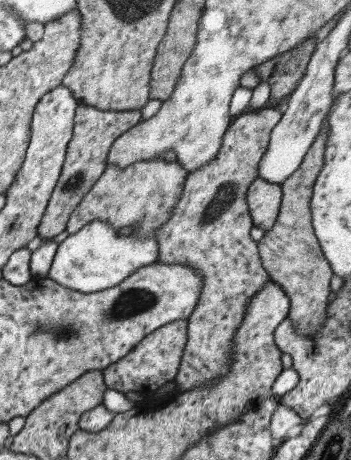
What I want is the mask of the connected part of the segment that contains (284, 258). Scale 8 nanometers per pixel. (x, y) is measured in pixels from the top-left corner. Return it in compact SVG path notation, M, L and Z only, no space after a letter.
M325 118L321 130L309 147L301 165L281 184L282 202L275 224L267 230L261 240L258 240L258 251L263 268L289 297L288 318L291 320L291 326L295 326L297 334L305 338L311 338L317 330L321 330L327 318L327 306L329 306L329 294L331 294L330 282L334 274L314 234L311 212L313 186L325 164L327 134L329 134L329 125Z

